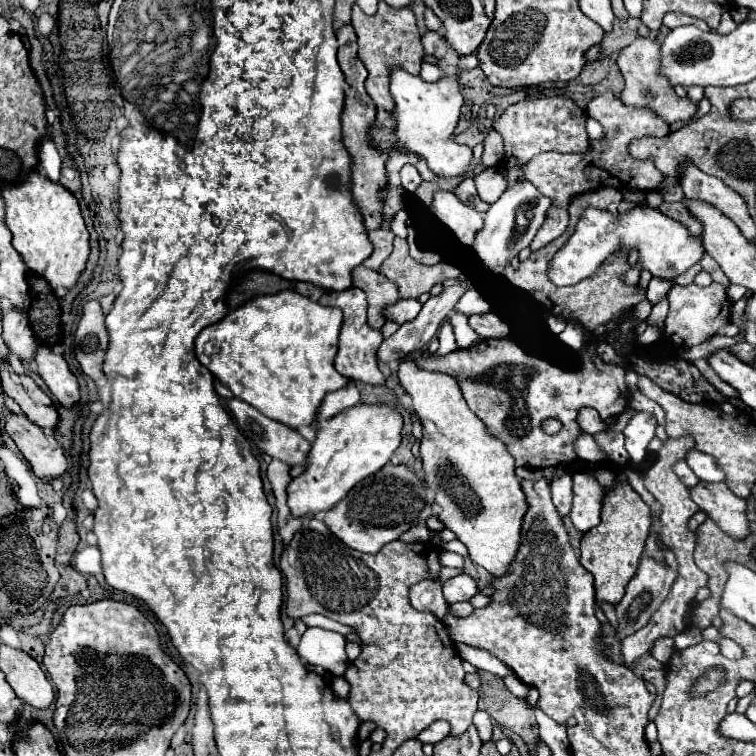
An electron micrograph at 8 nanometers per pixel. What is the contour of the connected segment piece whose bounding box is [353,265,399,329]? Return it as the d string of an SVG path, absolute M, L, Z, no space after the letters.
M359 265L353 271L353 285L363 289L367 293L367 301L369 301L369 325L379 329L385 323L385 317L381 315L381 309L385 305L391 305L399 299L397 293L397 285L393 281L389 281L383 273L367 269L365 265Z

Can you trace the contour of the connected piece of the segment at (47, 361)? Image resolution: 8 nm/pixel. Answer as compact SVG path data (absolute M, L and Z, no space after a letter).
M39 347L35 355L35 367L39 377L47 383L47 387L63 407L71 409L79 403L81 389L77 377L61 355L57 355L51 347Z

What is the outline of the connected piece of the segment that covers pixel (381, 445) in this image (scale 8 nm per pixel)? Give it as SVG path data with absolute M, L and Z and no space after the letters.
M349 379L341 391L331 391L325 397L317 419L317 439L311 447L307 469L301 477L293 479L287 489L287 503L293 515L319 515L329 511L345 497L351 487L389 463L395 449L399 447L403 415L389 403L359 403L359 399L361 395L357 381Z

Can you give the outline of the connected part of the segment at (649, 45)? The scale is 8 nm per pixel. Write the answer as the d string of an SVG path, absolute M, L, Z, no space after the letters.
M635 39L631 45L627 45L617 59L617 65L625 77L625 89L619 95L621 101L627 105L637 107L651 107L659 117L665 121L685 121L691 119L697 113L697 105L691 103L689 97L679 97L675 89L669 85L669 79L661 73L661 45L653 39Z

